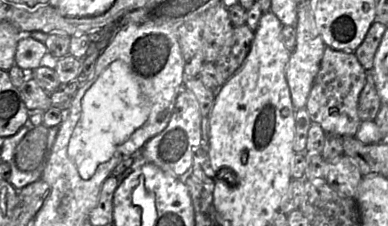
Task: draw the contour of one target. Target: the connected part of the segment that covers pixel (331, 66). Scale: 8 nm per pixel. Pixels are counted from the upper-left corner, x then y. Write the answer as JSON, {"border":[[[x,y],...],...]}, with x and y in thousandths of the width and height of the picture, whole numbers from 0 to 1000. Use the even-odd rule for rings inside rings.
{"border":[[[840,204],[825,310],[786,469],[802,535],[825,553],[840,593],[915,602],[930,544],[923,504],[925,429],[943,350],[946,314],[933,296],[912,230],[863,221]]]}

